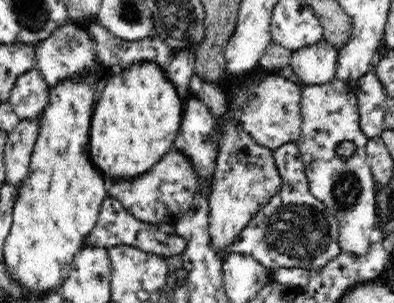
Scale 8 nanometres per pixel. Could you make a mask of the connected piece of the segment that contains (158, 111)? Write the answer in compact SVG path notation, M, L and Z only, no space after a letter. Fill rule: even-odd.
M153 61L139 62L125 70L113 72L105 88L101 90L91 122L89 157L93 165L97 165L97 169L104 173L107 182L133 180L145 174L173 149L183 119L186 98L177 93L176 87L167 79L164 70Z

